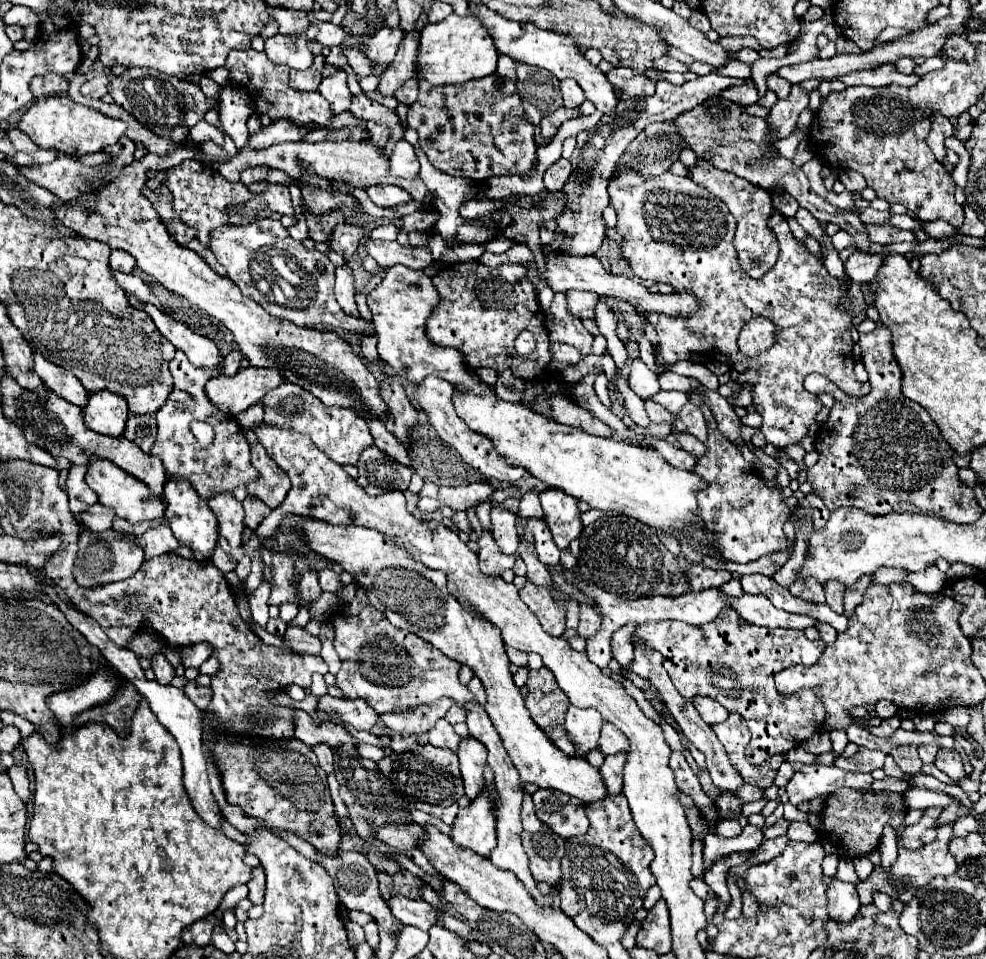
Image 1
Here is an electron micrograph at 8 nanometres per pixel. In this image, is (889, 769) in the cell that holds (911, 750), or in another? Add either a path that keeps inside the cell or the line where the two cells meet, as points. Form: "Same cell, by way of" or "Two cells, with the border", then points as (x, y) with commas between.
Two cells, with the border (889, 754), (895, 759), (895, 763), (897, 763), (903, 773), (912, 776)

